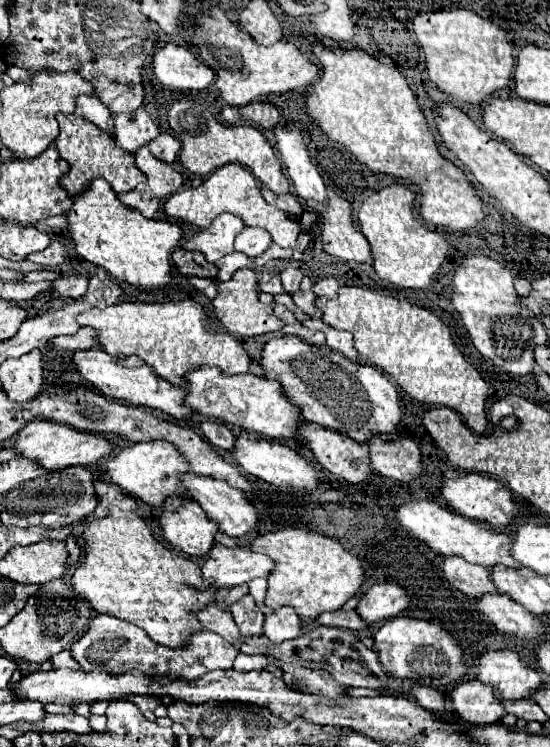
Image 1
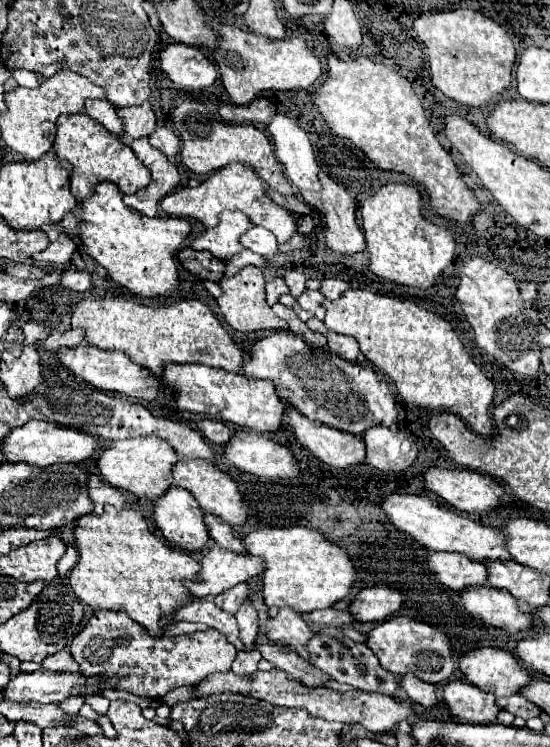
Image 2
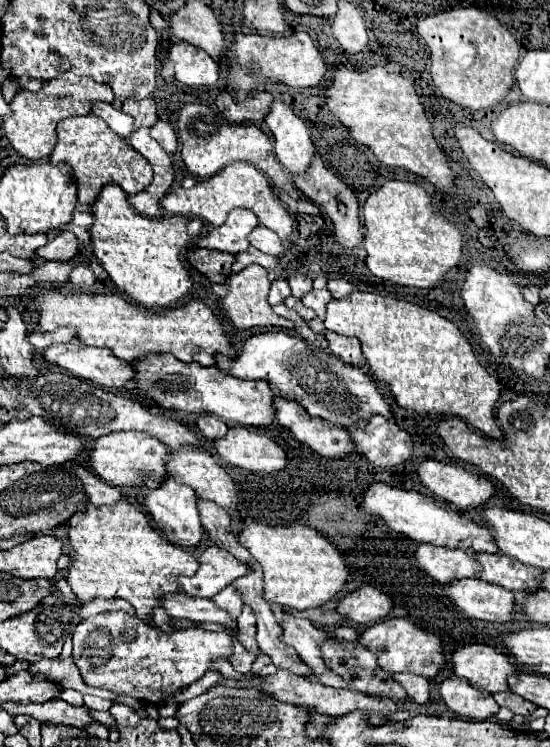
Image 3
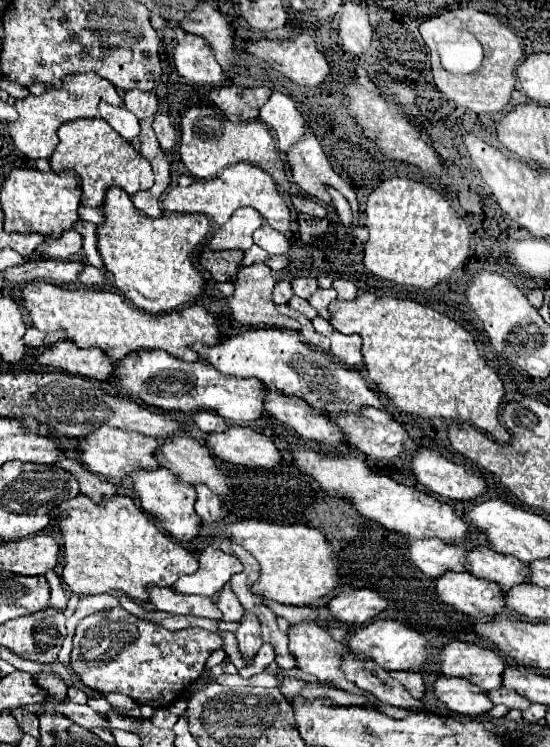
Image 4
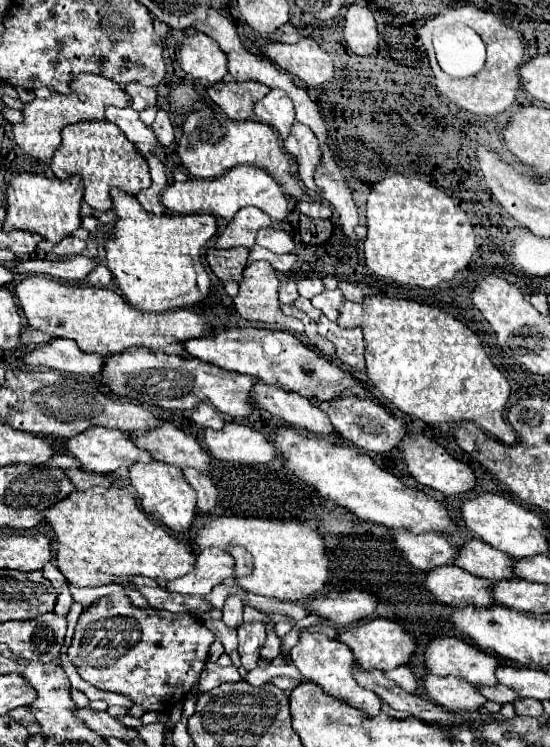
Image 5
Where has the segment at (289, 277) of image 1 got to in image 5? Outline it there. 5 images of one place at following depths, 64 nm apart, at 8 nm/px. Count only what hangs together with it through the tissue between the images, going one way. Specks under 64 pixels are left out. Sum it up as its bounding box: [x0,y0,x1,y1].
[298,278,326,298]

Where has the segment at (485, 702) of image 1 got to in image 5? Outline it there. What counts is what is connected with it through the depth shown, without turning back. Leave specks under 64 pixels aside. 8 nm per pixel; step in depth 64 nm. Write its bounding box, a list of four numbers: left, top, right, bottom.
[424,676,486,710]

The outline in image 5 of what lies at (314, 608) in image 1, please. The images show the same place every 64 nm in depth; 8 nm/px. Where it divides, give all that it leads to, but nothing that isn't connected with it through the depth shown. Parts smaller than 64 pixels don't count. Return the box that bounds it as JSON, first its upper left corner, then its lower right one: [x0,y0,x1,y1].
[196,516,328,602]

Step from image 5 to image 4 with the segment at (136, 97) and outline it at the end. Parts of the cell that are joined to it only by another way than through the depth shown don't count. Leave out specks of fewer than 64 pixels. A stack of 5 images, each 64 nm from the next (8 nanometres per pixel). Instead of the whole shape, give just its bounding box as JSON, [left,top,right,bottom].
[124,88,158,120]

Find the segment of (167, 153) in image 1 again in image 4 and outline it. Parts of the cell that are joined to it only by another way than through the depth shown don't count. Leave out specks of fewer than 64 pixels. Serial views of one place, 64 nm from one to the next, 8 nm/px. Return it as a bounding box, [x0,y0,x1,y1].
[154,112,176,150]

